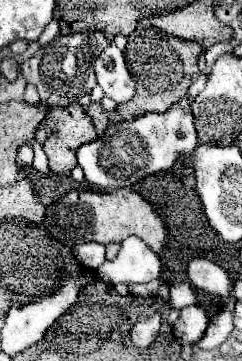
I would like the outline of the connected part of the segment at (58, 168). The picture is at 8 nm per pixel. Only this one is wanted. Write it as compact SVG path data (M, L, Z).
M77 102L65 108L51 108L45 118L45 130L47 140L43 150L49 158L49 170L55 174L67 174L73 170L77 166L77 148L85 142L97 140L91 118Z

